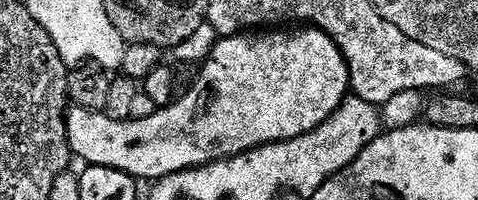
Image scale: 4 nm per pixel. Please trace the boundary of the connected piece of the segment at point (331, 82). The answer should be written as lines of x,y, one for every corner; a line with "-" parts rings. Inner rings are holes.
295,27
290,31
244,31
231,37
219,37
216,42
207,62
202,62
196,81
170,105
156,109
149,119
114,121
105,111
72,108
67,114
67,142
72,154
87,165
113,167
125,171
130,177
154,183
171,173
224,161
226,157
247,153
259,145
297,139
321,127
321,123
325,123
325,119
329,119
349,95
351,76
337,43
328,33
314,27

